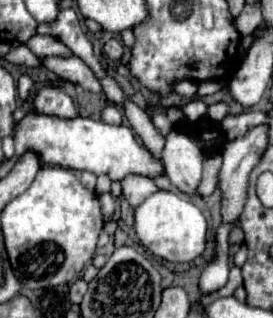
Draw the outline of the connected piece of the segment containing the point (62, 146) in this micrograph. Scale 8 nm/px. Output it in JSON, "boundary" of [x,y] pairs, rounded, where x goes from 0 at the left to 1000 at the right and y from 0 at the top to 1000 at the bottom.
{"boundary":[[[110,352],[59,403],[59,484],[88,484],[95,472],[132,478],[154,509],[168,516],[212,516],[234,528],[271,528],[271,535],[322,535],[352,553],[388,547],[403,566],[447,566],[454,553],[505,547],[505,553],[542,553],[571,560],[601,547],[601,516],[557,478],[513,453],[498,434],[491,409],[476,396],[418,396],[388,390],[374,377],[337,377],[337,371],[271,371],[271,377],[227,377],[205,365],[168,365],[139,352]]]}

